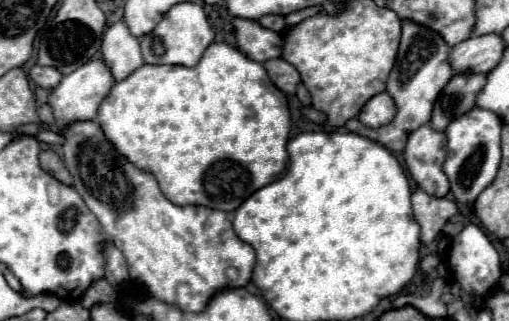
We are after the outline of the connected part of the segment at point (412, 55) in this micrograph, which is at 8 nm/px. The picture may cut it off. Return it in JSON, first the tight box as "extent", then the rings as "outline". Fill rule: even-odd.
{"extent":[345,19,455,153],"outline":[[[405,19],[401,45],[399,45],[399,53],[397,53],[397,63],[387,81],[387,93],[395,99],[395,105],[397,105],[395,119],[389,125],[379,127],[379,129],[365,127],[359,123],[359,119],[347,121],[345,127],[349,131],[355,131],[359,135],[365,135],[365,137],[385,145],[393,153],[403,153],[407,137],[421,125],[429,123],[431,109],[435,105],[435,97],[441,93],[443,85],[447,85],[447,81],[455,75],[449,65],[449,51],[451,51],[451,47],[443,41],[443,37],[439,33],[435,33],[433,29],[429,29],[425,25]]]}

